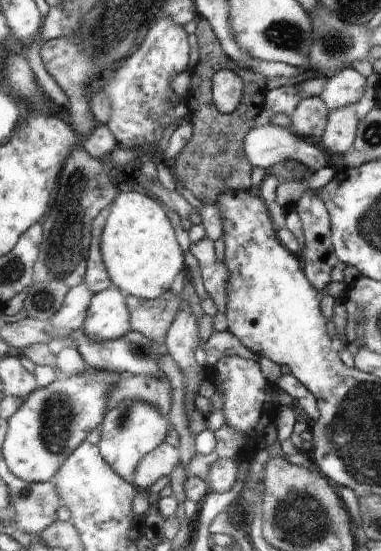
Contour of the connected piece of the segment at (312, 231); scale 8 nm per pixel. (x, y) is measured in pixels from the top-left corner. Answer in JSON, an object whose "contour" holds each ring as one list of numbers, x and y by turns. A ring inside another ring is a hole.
{"contour":[[309,190,309,193,305,191,303,197,296,203,295,208,299,213,299,219,302,221,305,236,305,245,303,245,301,253,303,254,306,276,321,291,333,280,332,273,335,265,339,262,337,253,334,251,333,225,330,223,330,212,327,211,326,204,320,199,319,192,315,190]]}

